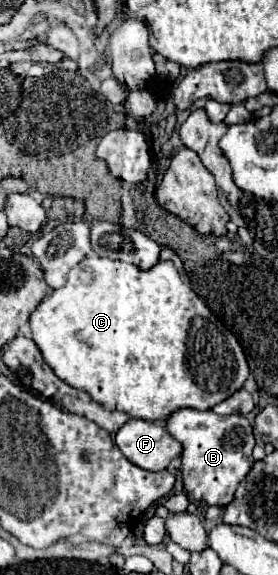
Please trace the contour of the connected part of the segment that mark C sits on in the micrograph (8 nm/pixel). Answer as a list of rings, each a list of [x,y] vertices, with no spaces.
[[[86,257],[68,273],[64,287],[52,291],[52,295],[46,297],[34,309],[34,313],[30,315],[30,327],[32,327],[32,335],[34,335],[32,339],[38,345],[38,349],[42,351],[44,361],[52,367],[52,371],[64,383],[86,391],[94,401],[98,401],[100,405],[104,405],[110,411],[120,409],[120,411],[128,413],[130,417],[144,419],[144,421],[166,421],[172,411],[182,409],[182,407],[192,407],[192,409],[200,409],[200,411],[212,409],[214,405],[222,403],[226,397],[232,397],[238,389],[242,389],[244,381],[250,375],[248,361],[246,361],[242,347],[238,345],[238,339],[230,333],[230,329],[226,329],[226,325],[216,315],[210,313],[210,309],[200,301],[200,297],[182,281],[182,277],[172,261],[158,261],[158,265],[154,265],[150,269],[138,269],[138,265],[114,261],[108,257]]]

